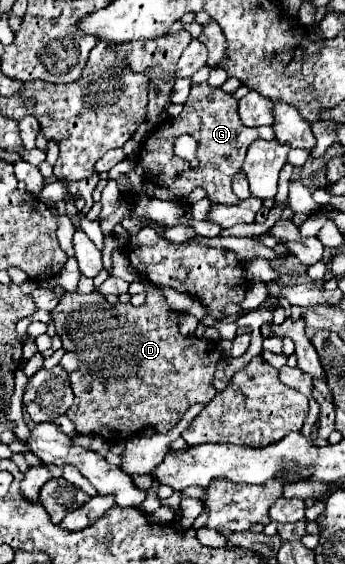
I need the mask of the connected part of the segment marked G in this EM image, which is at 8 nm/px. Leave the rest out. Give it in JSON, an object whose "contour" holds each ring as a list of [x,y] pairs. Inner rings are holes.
{"contour":[[[192,83],[190,97],[184,103],[184,111],[178,117],[166,119],[164,123],[160,123],[158,133],[148,135],[148,139],[142,143],[134,173],[126,173],[116,179],[122,195],[128,199],[126,201],[128,209],[126,209],[126,217],[122,219],[122,227],[130,235],[136,235],[142,227],[150,225],[150,219],[144,219],[144,217],[132,219],[132,211],[136,207],[134,201],[138,197],[154,197],[154,199],[182,203],[190,195],[192,189],[202,187],[208,191],[212,203],[238,205],[240,199],[232,191],[232,179],[242,169],[244,155],[250,143],[254,143],[256,139],[258,139],[258,131],[246,127],[240,121],[238,101],[230,93],[224,93],[222,89],[212,89],[206,83],[202,85]],[[182,133],[188,133],[198,141],[194,165],[176,157],[172,151],[176,137]]]}

